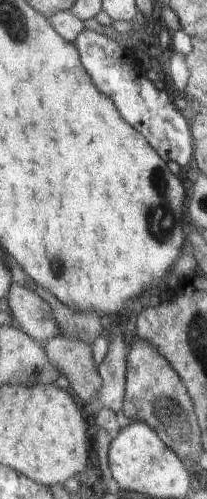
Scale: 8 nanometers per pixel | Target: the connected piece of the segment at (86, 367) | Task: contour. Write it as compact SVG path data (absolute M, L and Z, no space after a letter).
M54 337L41 343L46 351L46 357L50 357L54 369L58 369L70 382L74 393L93 404L96 394L102 387L102 377L98 374L97 365L92 361L92 351L88 341L68 340L66 337Z

